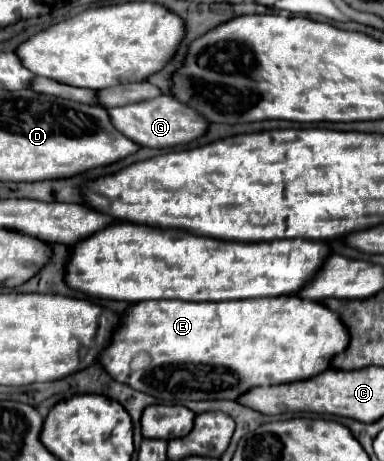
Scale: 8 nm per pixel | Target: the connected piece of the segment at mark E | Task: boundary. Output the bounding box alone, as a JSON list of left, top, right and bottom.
[99,296,349,402]

